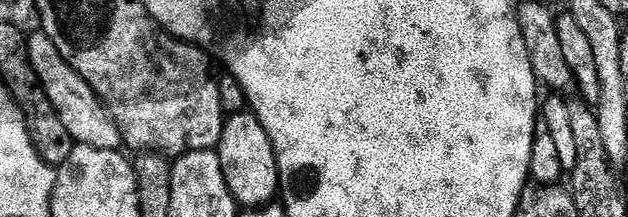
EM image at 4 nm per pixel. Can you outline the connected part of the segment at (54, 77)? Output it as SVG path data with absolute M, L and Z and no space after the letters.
M42 32L35 33L27 35L30 64L50 104L54 104L54 112L58 112L62 124L66 124L66 132L70 132L77 143L85 146L97 146L99 150L116 150L122 139L108 107L101 102L94 88L90 88L88 81L60 55L58 48L54 48L54 40L50 40L50 36Z

